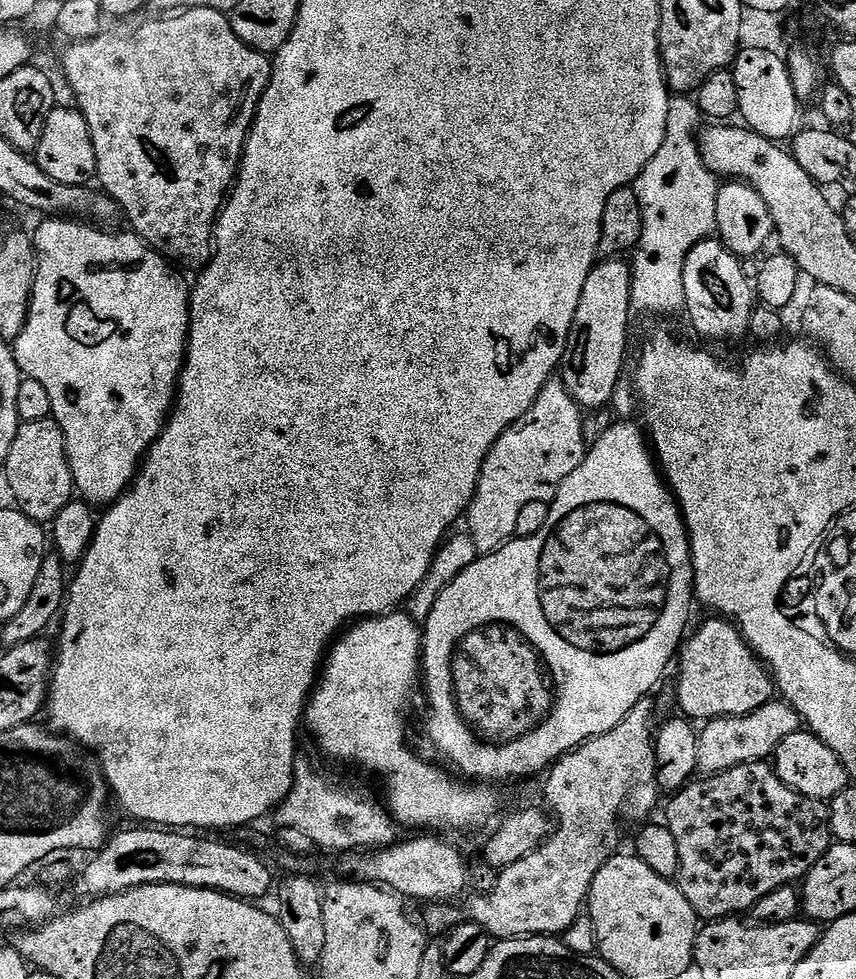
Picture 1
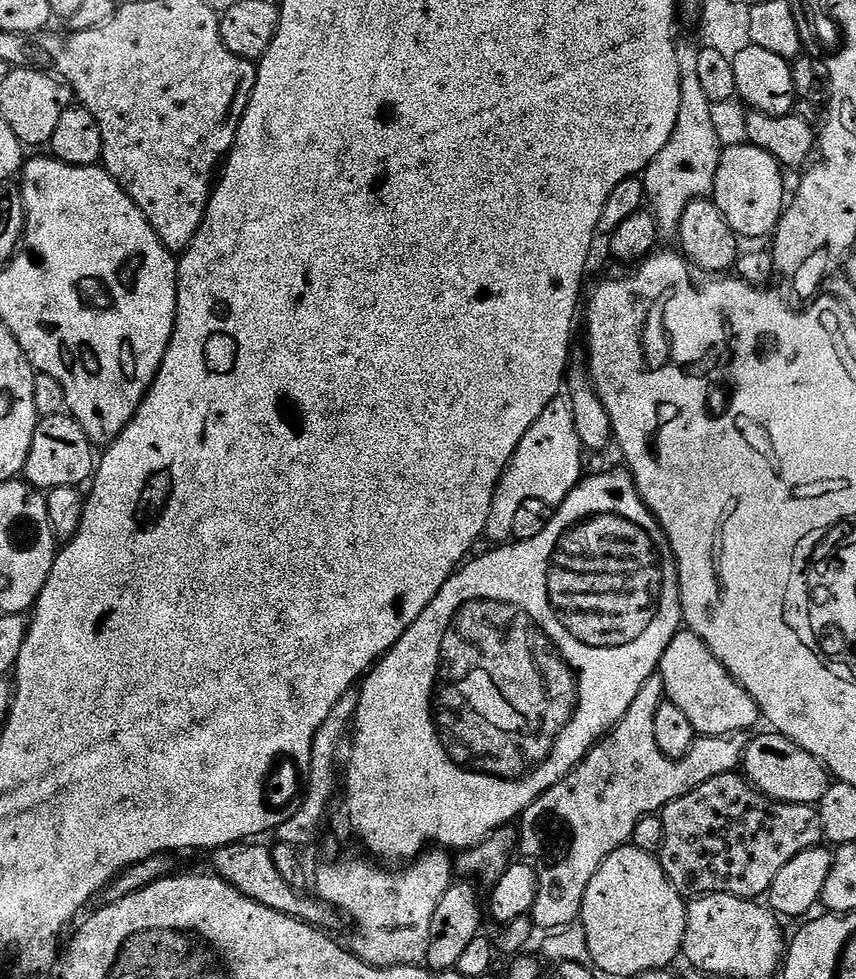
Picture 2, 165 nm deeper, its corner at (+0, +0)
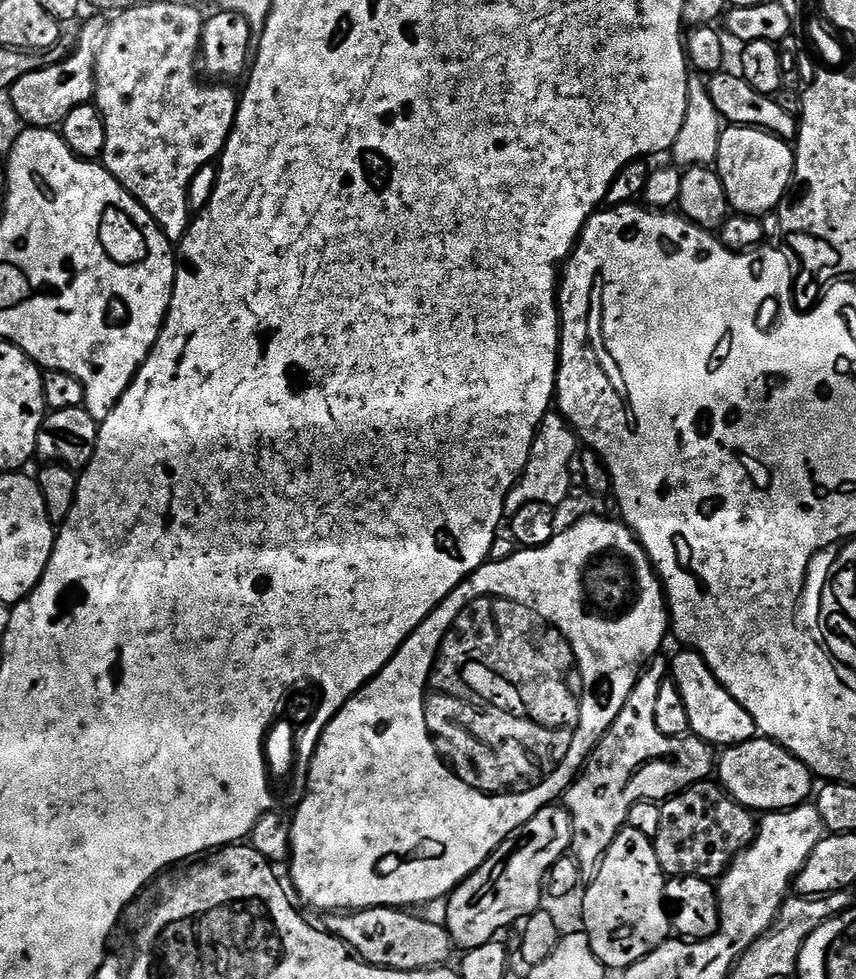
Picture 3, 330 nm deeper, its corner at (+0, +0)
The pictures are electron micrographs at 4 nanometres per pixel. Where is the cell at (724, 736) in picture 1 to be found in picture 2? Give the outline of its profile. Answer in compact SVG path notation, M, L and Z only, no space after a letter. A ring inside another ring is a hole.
M651 683L644 684L642 690L638 690L638 698L630 702L630 710L626 710L623 718L604 739L597 740L596 745L588 751L588 757L569 776L564 776L557 784L550 786L550 790L543 792L519 817L518 852L535 869L537 878L537 896L530 913L537 929L569 928L579 921L590 878L598 874L598 866L602 866L602 862L606 862L614 850L625 847L631 841L634 826L638 826L642 818L657 815L670 802L690 794L690 790L698 790L702 782L710 782L710 778L718 778L741 767L744 749L749 742L749 737L743 732L729 736L697 735L681 760L672 760L662 754L652 733L652 687Z

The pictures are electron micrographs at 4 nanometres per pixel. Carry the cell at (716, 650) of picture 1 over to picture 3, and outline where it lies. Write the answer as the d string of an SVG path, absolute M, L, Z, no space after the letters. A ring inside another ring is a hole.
M680 650L670 660L670 678L678 686L678 694L682 694L682 702L686 702L686 714L690 718L691 735L706 741L713 746L731 746L753 739L757 735L756 723L738 702L721 684L718 678L706 666L706 662L695 650Z

